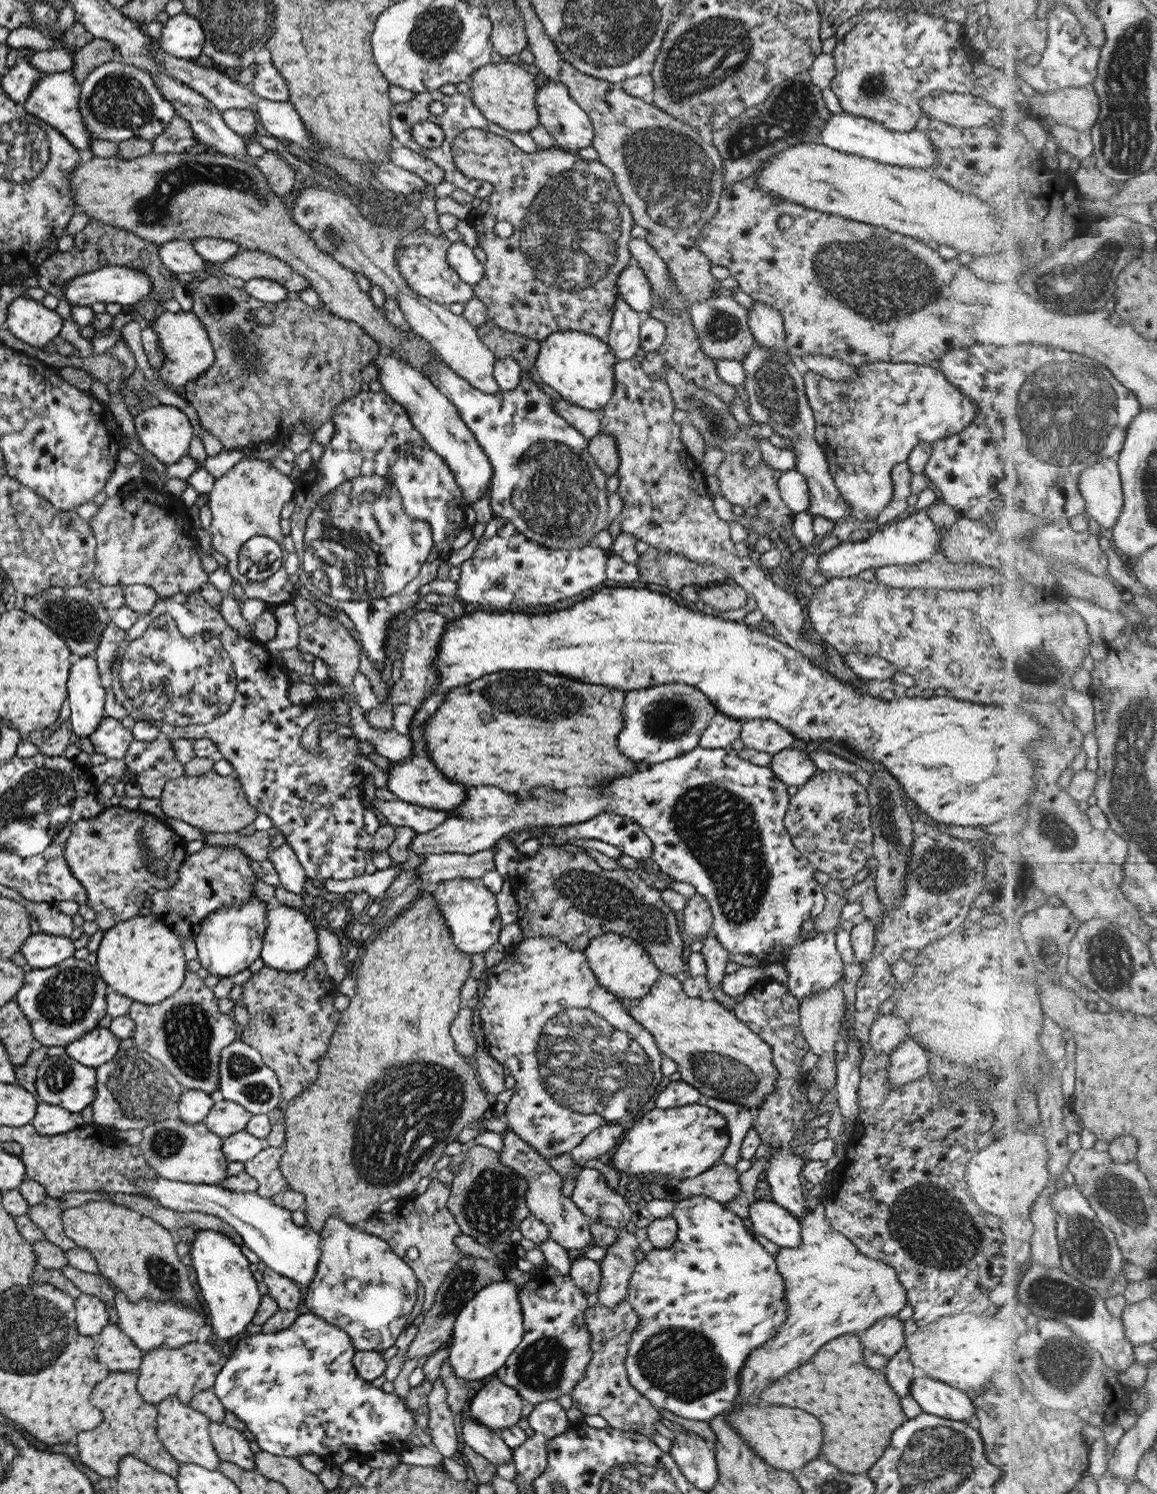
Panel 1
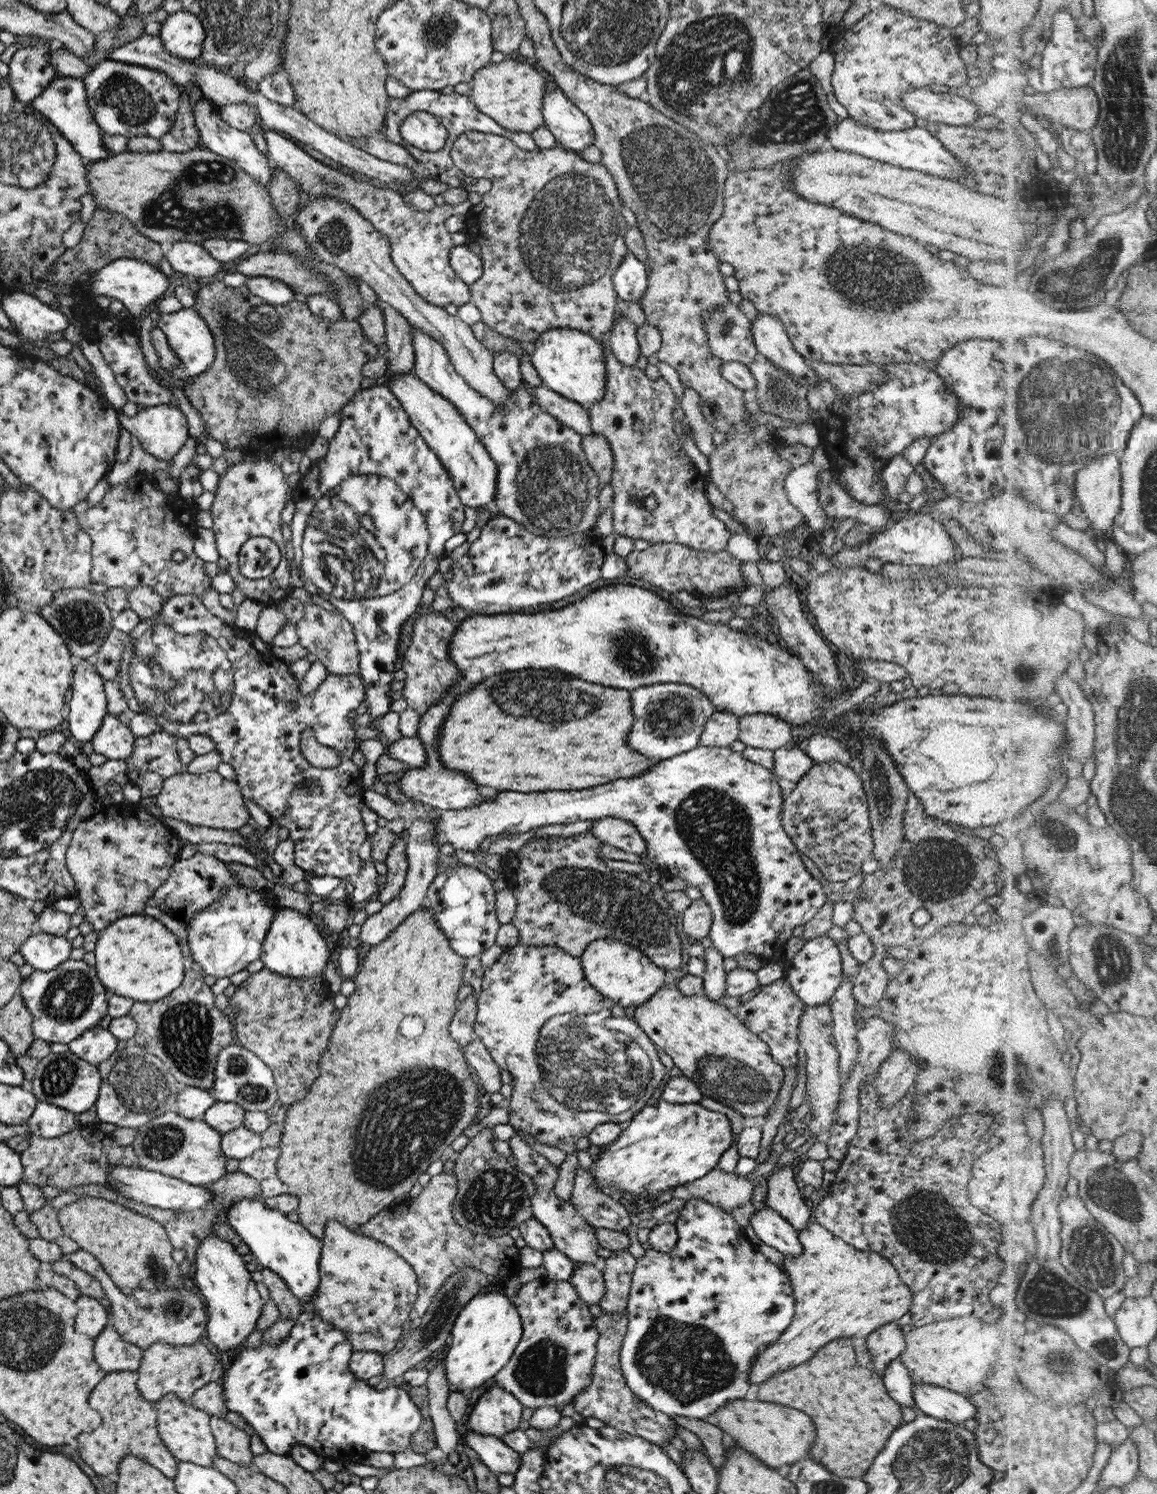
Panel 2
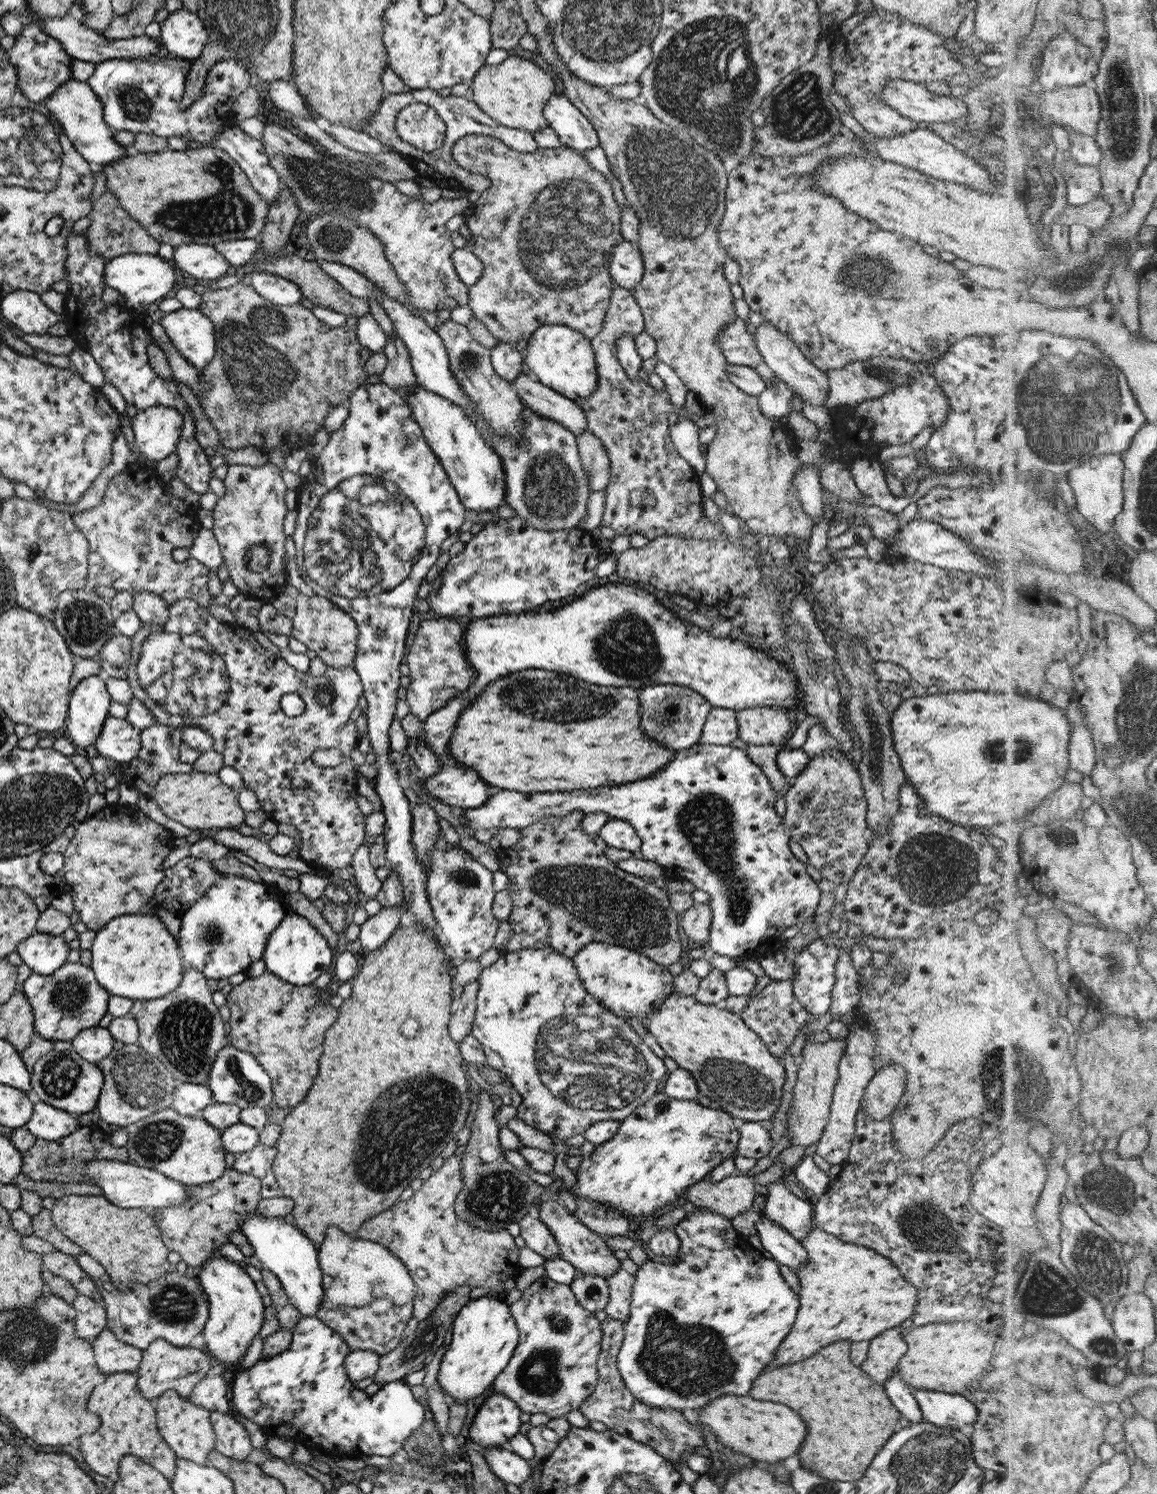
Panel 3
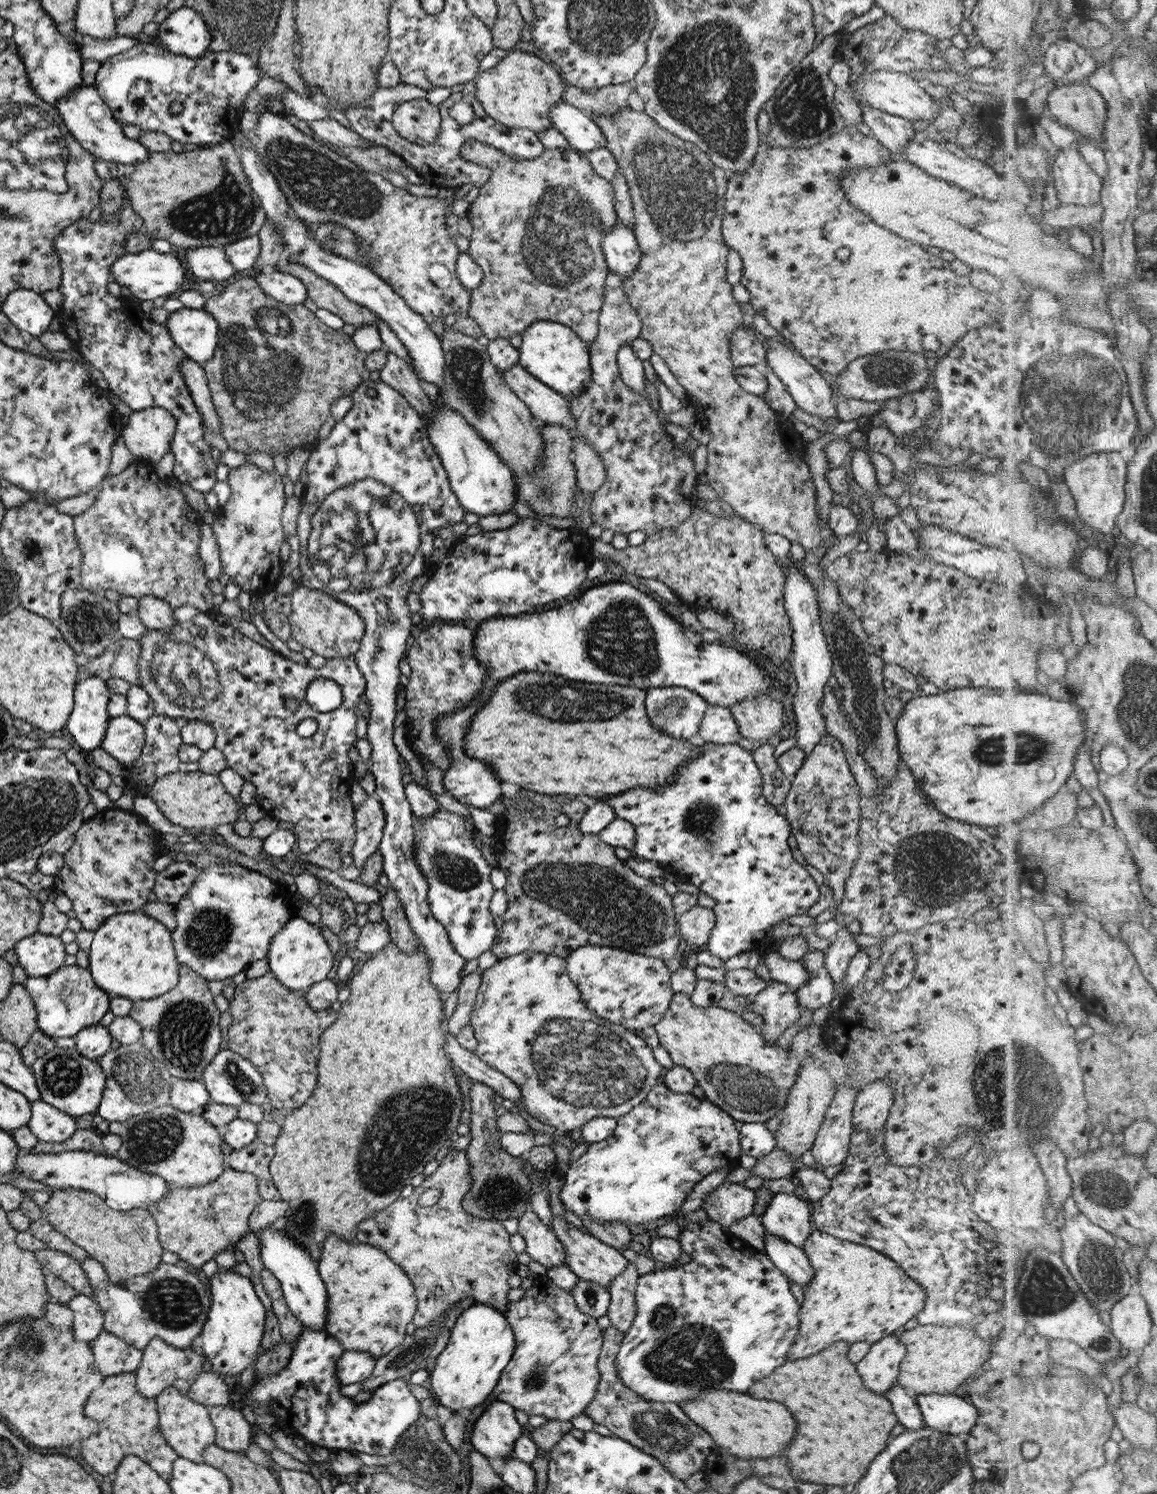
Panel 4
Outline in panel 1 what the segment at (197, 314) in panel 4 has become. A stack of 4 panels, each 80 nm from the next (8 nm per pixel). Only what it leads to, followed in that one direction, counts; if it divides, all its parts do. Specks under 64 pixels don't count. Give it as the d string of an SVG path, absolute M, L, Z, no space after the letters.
M164 311L151 322L150 327L156 334L158 348L162 355L159 366L154 367L155 374L165 384L178 388L205 372L214 359L207 331L202 322L191 311L177 313Z

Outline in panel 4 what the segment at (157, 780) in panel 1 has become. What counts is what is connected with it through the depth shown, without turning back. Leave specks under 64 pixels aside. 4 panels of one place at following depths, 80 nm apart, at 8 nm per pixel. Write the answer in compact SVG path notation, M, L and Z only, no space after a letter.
M154 714L143 725L144 743L139 753L139 758L135 760L130 767L135 768L136 774L129 776L135 784L136 792L144 796L150 786L160 776L173 772L196 772L198 770L197 761L190 763L181 763L177 756L178 746L182 743L180 737L180 724L170 716L157 716Z

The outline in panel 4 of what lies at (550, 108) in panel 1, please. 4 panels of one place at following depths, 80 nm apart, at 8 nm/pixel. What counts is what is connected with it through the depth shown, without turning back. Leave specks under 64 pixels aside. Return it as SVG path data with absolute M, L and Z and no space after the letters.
M559 101L549 109L552 127L567 141L568 148L580 154L605 148L605 137L599 127L582 110Z

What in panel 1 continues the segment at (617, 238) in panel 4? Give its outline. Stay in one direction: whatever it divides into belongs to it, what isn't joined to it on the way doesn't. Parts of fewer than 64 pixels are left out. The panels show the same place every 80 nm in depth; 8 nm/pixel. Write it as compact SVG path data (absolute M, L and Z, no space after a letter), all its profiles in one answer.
M629 262L619 273L616 280L616 296L623 299L642 317L647 317L652 303L651 285L635 262Z

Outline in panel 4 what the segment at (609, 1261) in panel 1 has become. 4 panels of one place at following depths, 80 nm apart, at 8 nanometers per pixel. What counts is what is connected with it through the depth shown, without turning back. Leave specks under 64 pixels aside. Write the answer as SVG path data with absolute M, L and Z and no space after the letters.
M629 1262L606 1288L610 1294L606 1315L613 1329L617 1329L622 1336L627 1333L635 1316L634 1290L637 1279L635 1265Z

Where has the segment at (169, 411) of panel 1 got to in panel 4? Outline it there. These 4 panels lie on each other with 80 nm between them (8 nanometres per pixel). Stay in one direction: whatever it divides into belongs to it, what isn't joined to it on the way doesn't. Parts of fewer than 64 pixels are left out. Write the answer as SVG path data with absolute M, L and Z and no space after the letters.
M149 407L128 414L127 426L120 436L127 450L139 460L155 464L170 450L174 437L174 418L165 409Z

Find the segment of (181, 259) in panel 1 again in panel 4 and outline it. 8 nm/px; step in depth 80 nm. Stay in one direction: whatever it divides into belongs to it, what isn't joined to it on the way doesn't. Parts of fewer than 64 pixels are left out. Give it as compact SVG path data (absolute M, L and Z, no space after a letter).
M220 247L183 249L183 260L195 279L211 281L219 287L232 281L237 273Z

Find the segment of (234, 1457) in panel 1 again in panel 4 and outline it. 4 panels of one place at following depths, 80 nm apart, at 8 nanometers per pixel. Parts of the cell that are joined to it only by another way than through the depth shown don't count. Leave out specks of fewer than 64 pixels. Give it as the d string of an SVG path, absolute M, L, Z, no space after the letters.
M226 1406L207 1407L215 1429L214 1444L225 1451L243 1453L252 1440L254 1424L248 1423L238 1409Z

